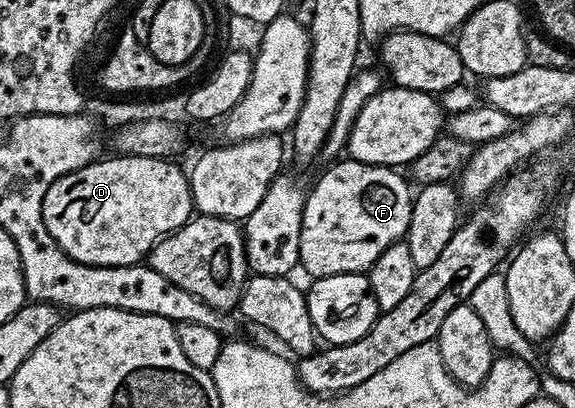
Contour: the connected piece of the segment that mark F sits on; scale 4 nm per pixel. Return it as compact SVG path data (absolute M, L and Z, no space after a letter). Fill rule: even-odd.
M340 159L329 165L332 166L317 179L313 189L307 190L304 198L300 265L312 279L339 273L364 273L376 262L378 255L382 255L386 247L397 244L410 227L414 193L413 190L408 190L409 182L404 182L396 174L399 172L395 168L387 165L367 165L351 159Z

